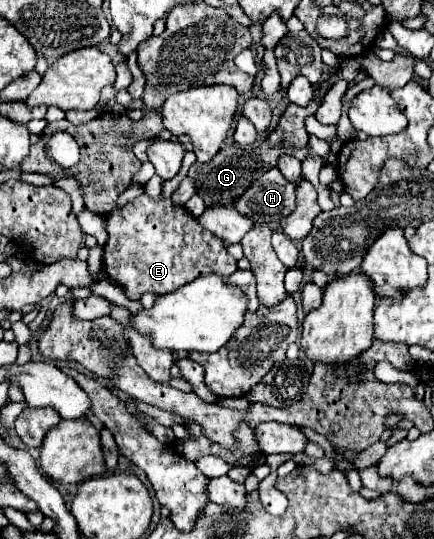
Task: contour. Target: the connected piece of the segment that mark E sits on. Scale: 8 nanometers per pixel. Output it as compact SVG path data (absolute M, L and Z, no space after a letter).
M140 195L126 207L114 209L110 215L106 215L106 223L108 223L108 243L104 245L102 269L114 283L118 283L126 291L130 299L140 299L142 293L164 295L176 291L178 287L194 281L200 275L216 273L228 277L236 271L236 259L228 255L220 237L208 233L208 229L204 229L198 223L198 219L192 217L184 207L174 209L170 199L164 197L152 199L148 195Z

